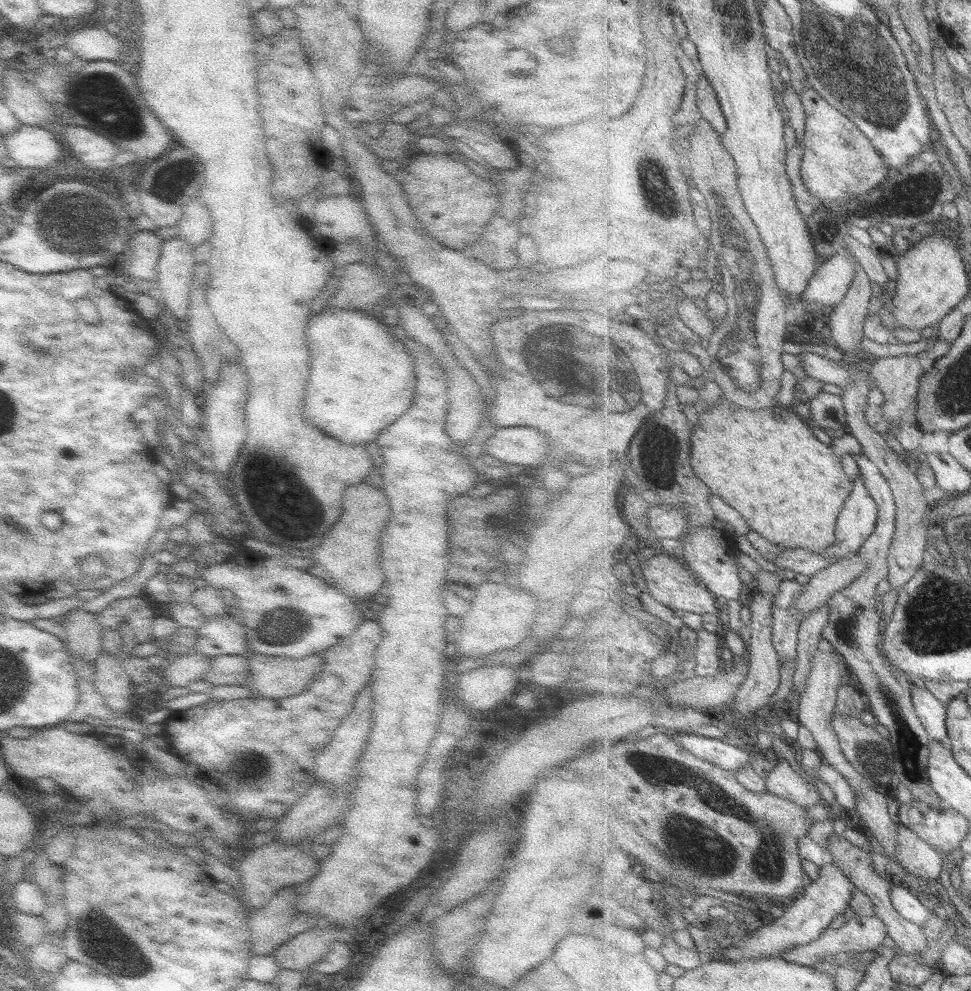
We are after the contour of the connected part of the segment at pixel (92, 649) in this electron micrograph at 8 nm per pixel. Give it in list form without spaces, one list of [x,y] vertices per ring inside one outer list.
[[[82,608],[68,611],[62,621],[67,632],[68,648],[79,657],[87,658],[92,664],[100,656],[104,630],[97,613]]]

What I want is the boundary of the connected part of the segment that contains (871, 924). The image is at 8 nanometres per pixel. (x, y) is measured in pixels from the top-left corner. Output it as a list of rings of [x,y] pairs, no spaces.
[[[856,914],[849,920],[828,927],[814,942],[800,945],[792,950],[786,950],[782,957],[796,964],[808,965],[823,970],[823,966],[837,959],[839,954],[879,950],[888,934],[889,926],[878,915],[862,916]]]

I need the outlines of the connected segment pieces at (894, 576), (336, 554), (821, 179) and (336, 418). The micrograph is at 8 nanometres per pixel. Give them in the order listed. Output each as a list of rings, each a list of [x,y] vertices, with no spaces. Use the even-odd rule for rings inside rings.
[[[850,369],[853,374],[853,382],[845,386],[842,398],[844,399],[849,414],[849,430],[864,445],[865,455],[878,465],[882,474],[890,481],[895,498],[897,499],[897,533],[892,543],[889,554],[890,574],[887,580],[892,589],[900,589],[908,584],[927,563],[931,555],[931,547],[928,545],[928,514],[932,509],[926,487],[919,479],[919,469],[896,453],[894,448],[888,444],[882,433],[873,427],[868,420],[867,410],[869,407],[868,398],[874,383],[870,376],[865,376],[863,371]]]
[[[368,480],[348,485],[343,496],[343,513],[329,528],[320,546],[314,549],[311,570],[354,600],[371,600],[386,584],[380,558],[380,535],[387,527],[391,514],[391,504],[384,490]]]
[[[808,87],[802,95],[807,110],[802,176],[812,194],[824,202],[848,203],[857,196],[870,194],[883,186],[891,176],[891,167],[886,165],[883,154],[878,152],[871,138],[860,130],[851,117],[830,104],[816,89]]]
[[[332,305],[308,321],[306,342],[312,354],[312,372],[304,396],[304,414],[338,440],[366,446],[414,404],[414,360],[391,333],[391,322],[380,320],[370,310]]]

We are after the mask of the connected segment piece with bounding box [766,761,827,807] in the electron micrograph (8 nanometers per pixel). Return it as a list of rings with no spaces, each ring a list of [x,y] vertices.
[[[781,762],[770,772],[766,773],[766,778],[768,781],[768,790],[772,794],[777,794],[782,796],[782,798],[787,798],[796,804],[801,804],[802,806],[818,806],[827,804],[822,798],[820,790],[806,776],[802,776],[800,772],[794,770],[794,766],[790,762]]]

